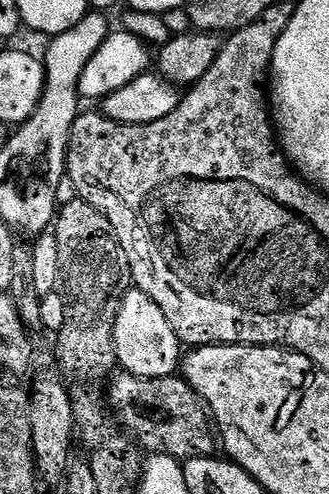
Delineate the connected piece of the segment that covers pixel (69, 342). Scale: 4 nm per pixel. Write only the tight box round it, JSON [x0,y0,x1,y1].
[54,200,134,379]

